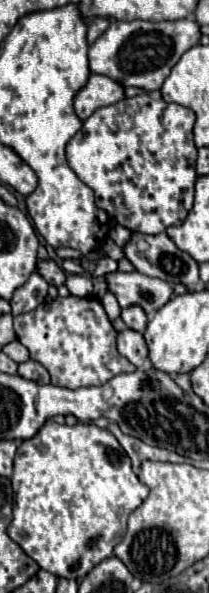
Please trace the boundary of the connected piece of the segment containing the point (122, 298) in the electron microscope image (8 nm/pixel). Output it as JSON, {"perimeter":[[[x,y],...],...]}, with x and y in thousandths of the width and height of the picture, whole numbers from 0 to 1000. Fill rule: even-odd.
{"perimeter":[[[569,455],[502,462],[502,476],[512,476],[512,489],[550,496],[579,519],[665,513],[703,526],[703,533],[742,530],[742,523],[799,513],[828,496],[799,476],[761,469],[713,469],[646,455],[617,462],[569,459]]]}

